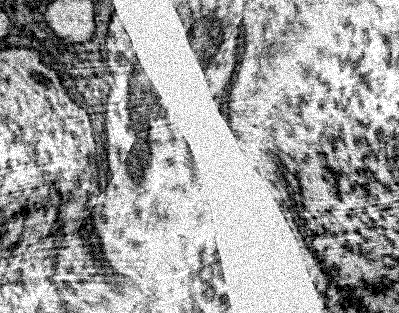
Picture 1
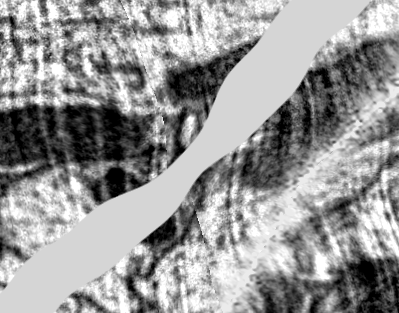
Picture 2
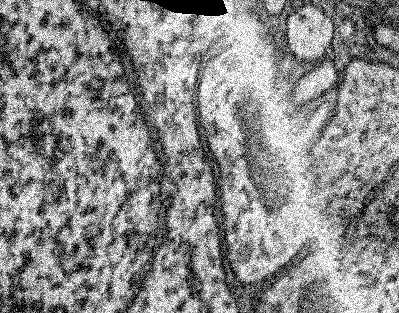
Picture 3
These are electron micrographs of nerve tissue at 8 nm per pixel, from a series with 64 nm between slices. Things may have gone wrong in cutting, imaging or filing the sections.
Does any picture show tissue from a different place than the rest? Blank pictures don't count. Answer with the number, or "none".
2

